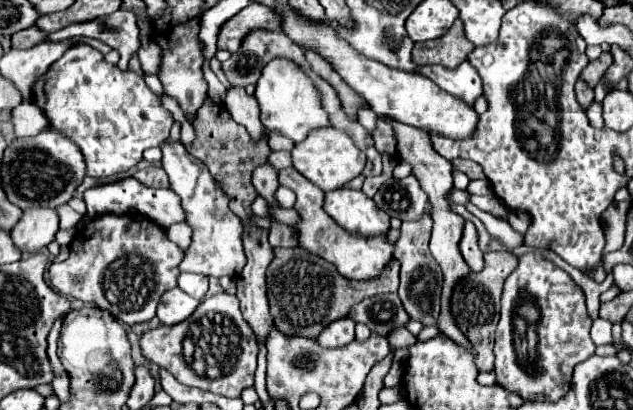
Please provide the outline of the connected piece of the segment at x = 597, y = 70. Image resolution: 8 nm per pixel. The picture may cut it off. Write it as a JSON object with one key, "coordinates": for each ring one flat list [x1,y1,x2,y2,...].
{"coordinates":[[602,53,600,57,602,57,602,59,590,61,590,63,586,65,586,69,582,71,582,79,584,79,590,87,594,87,594,85,600,81,600,77,606,73,606,69,608,69,610,63,612,63,612,55,610,55,610,53]]}

